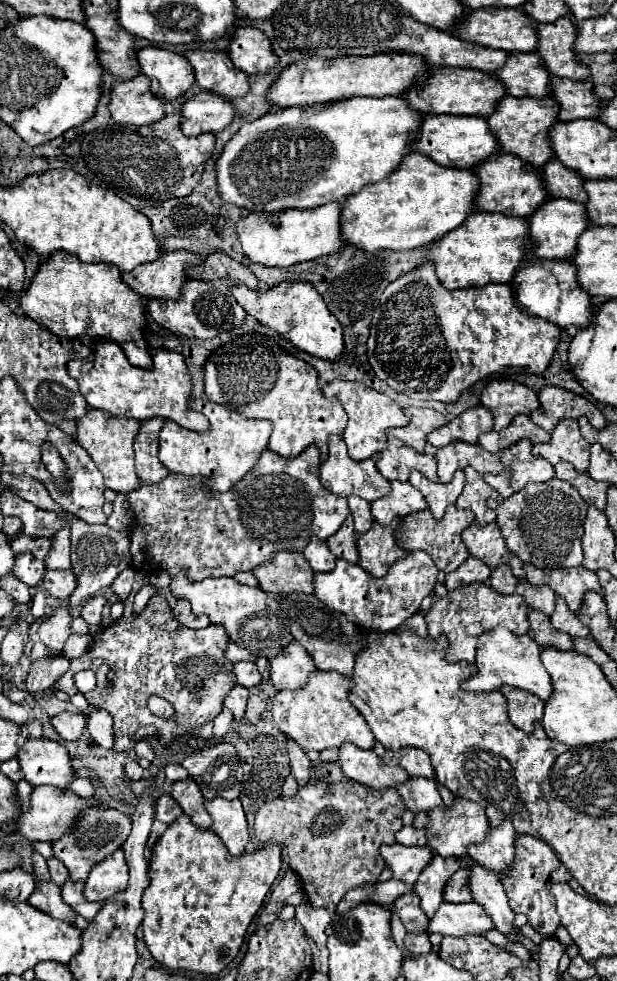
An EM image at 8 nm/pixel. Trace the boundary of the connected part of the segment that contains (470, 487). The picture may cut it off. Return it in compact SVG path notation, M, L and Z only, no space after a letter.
M465 468L463 472L467 476L467 484L465 484L461 496L457 498L455 506L459 510L471 510L475 514L477 524L481 524L481 526L491 524L495 520L495 512L487 506L487 500L495 498L501 504L503 498L491 486L487 486L485 480L473 468Z

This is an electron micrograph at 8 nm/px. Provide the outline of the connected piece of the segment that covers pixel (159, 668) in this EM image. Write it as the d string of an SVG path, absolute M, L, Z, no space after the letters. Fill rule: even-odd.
M157 594L147 602L147 608L139 616L133 616L131 604L127 604L125 614L113 626L105 628L93 638L89 652L83 658L71 660L71 668L55 682L55 688L73 696L77 694L73 674L85 668L95 670L97 686L83 696L91 706L103 708L113 716L113 750L131 750L137 728L143 726L155 726L159 746L171 748L179 742L181 736L185 736L193 728L211 722L223 710L223 700L229 694L229 688L237 684L233 676L233 662L229 662L225 656L227 644L229 636L221 626L211 624L203 630L191 630L181 626L173 618L167 600ZM95 658L103 662L95 666ZM111 664L115 664L113 680L107 678ZM153 694L171 702L175 710L171 718L159 718L147 708L147 698Z

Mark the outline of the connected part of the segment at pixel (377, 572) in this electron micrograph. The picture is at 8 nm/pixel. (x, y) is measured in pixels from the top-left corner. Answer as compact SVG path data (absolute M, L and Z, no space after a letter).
M401 518L393 520L389 526L381 526L373 522L371 530L357 536L359 548L359 566L365 568L369 574L381 578L389 570L389 564L395 564L405 554L405 548L397 544L397 528L401 526Z

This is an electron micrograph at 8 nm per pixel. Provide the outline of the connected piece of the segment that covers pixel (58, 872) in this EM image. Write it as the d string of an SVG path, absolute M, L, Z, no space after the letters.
M49 858L49 860L47 860L47 866L49 866L49 872L51 872L51 880L57 882L59 886L65 884L65 878L69 878L67 868L65 868L57 858Z

